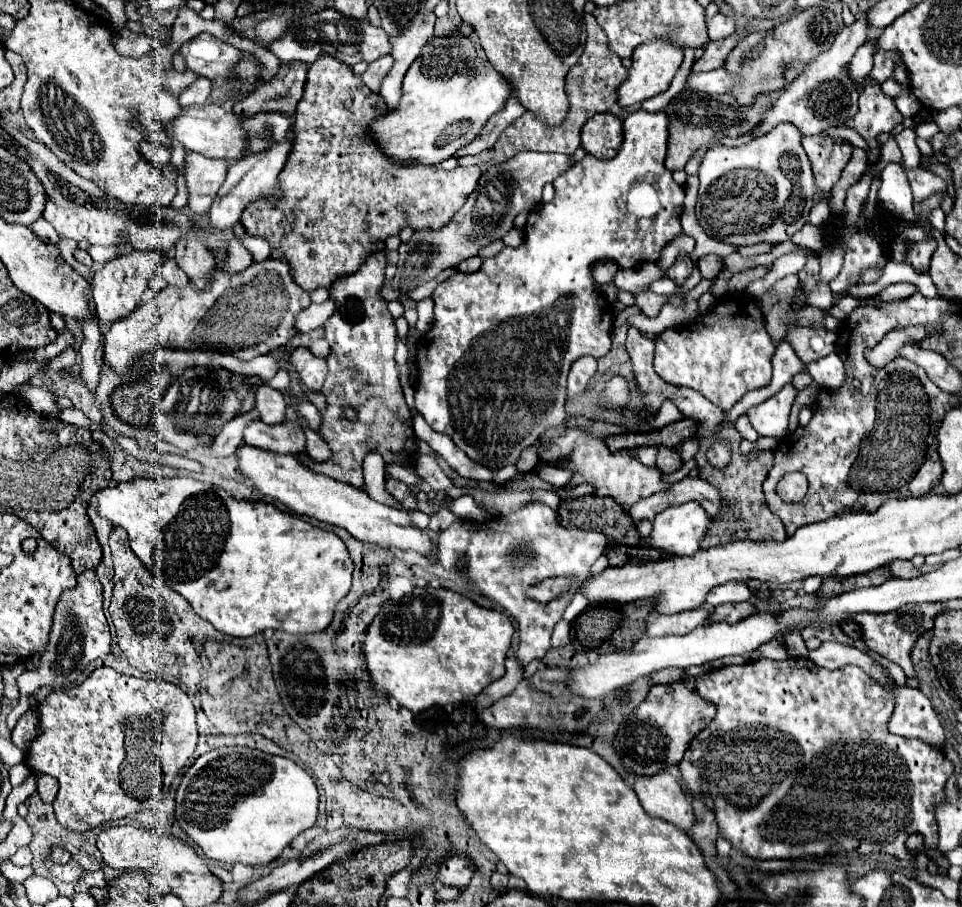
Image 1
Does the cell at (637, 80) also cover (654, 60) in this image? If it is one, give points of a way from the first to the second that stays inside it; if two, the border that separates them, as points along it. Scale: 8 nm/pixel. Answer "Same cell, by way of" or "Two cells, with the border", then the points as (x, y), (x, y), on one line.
Same cell, by way of (645, 71)

